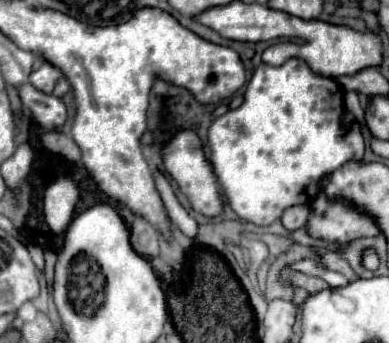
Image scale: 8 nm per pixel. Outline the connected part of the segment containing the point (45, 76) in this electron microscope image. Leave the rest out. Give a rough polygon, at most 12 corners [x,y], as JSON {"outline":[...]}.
{"outline":[[44,62],[30,74],[34,88],[52,94],[62,72]]}

